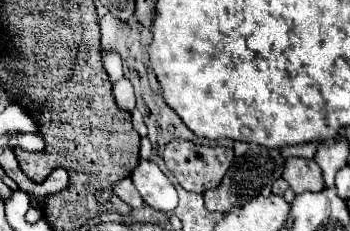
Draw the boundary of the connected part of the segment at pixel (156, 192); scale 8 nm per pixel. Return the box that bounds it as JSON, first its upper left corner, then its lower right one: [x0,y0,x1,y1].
[131,159,177,213]

